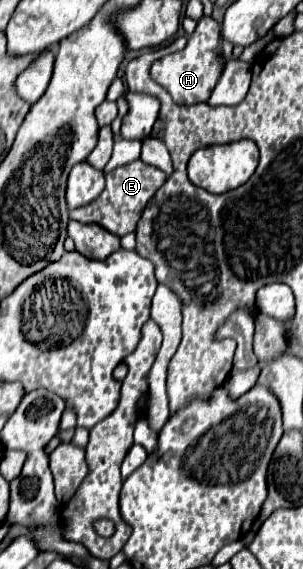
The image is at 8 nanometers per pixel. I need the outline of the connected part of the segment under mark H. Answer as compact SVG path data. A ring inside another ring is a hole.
M203 16L197 22L195 32L189 36L187 46L181 52L163 56L153 62L151 66L151 78L161 84L173 98L175 104L197 104L209 100L221 72L223 72L223 58L219 58L219 22L215 22L211 16Z

